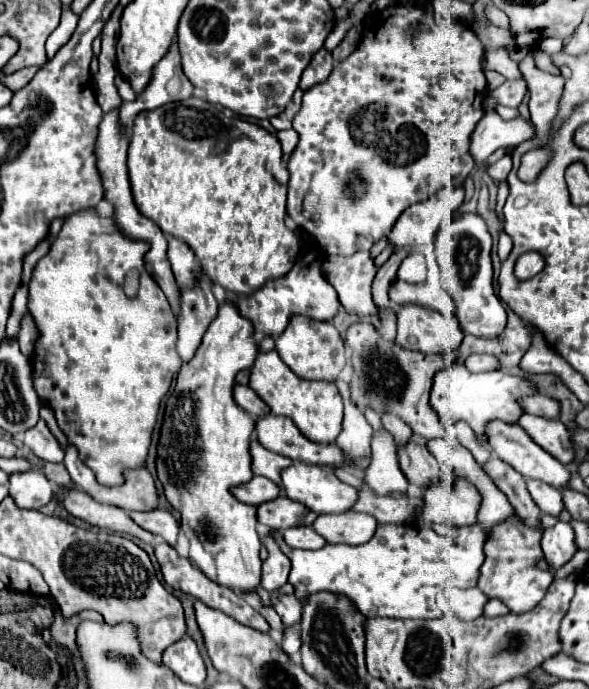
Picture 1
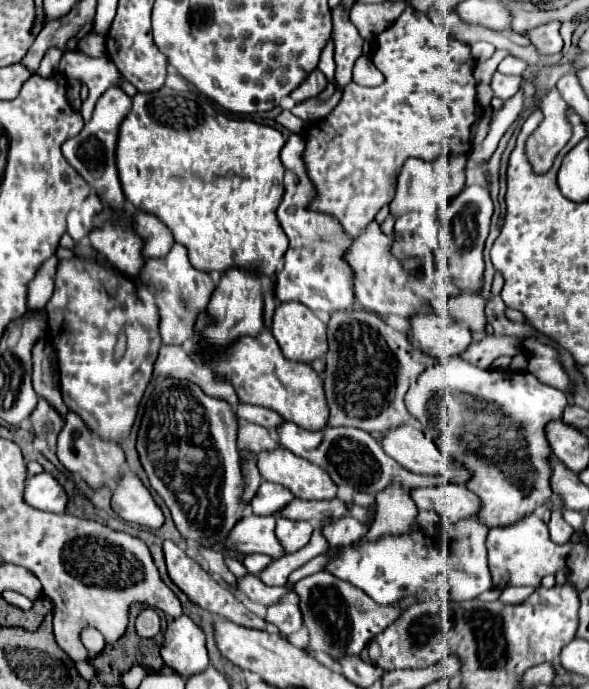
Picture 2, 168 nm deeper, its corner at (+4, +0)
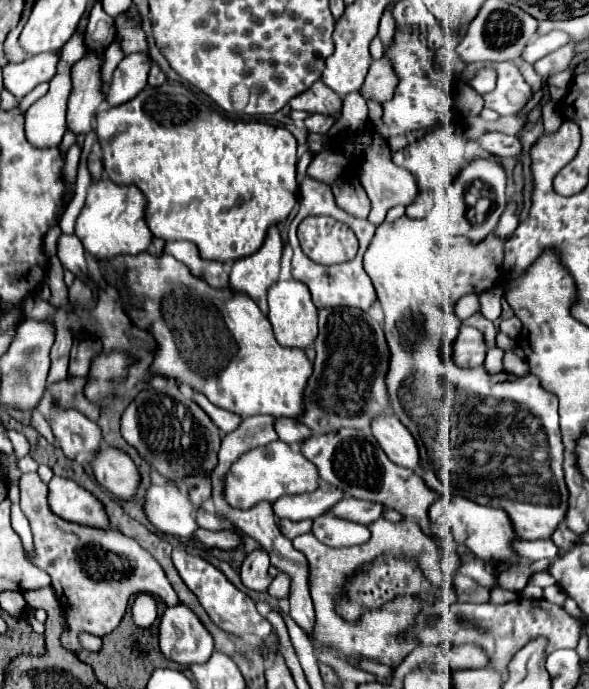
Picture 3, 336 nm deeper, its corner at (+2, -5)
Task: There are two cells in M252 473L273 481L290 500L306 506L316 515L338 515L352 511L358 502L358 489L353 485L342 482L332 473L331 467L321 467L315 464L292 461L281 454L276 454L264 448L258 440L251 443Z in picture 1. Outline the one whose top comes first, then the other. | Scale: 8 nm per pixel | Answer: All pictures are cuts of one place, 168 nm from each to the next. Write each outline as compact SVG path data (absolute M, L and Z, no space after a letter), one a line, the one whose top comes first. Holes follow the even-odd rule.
M255 439L251 443L251 456L253 475L260 475L273 481L284 494L281 475L286 467L293 464L292 459L271 452Z
M293 461L281 475L284 494L300 505L306 506L316 515L338 515L352 511L358 502L358 489L353 485L342 482L332 473L331 467L321 467L315 464Z

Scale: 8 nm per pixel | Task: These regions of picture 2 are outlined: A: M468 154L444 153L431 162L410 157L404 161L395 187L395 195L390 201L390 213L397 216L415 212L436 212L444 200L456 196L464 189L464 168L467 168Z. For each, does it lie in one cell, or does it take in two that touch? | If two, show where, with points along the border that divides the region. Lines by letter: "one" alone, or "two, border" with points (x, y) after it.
A: one

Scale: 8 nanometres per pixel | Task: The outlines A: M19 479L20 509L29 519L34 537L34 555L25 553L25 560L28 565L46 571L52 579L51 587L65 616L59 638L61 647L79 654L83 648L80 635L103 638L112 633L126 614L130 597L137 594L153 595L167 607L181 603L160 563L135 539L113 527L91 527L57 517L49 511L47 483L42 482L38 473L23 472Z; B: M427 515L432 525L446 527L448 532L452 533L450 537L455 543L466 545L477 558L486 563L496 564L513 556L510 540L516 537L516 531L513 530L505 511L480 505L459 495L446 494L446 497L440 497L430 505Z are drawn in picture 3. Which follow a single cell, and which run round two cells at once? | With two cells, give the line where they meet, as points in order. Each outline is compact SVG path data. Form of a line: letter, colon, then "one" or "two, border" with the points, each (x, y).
A: one
B: one

